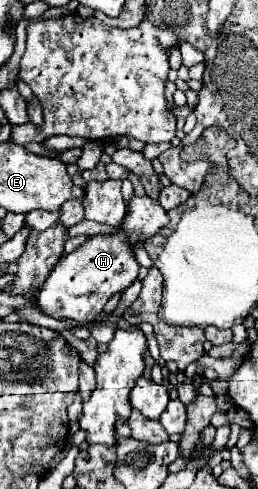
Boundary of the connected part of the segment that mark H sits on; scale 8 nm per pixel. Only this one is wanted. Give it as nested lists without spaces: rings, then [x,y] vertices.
[[[124,230],[116,234],[96,234],[90,236],[74,252],[60,258],[60,262],[50,272],[44,282],[36,304],[40,310],[52,318],[70,318],[80,324],[92,322],[104,308],[110,296],[126,290],[138,278],[140,264],[134,258],[134,244]]]

